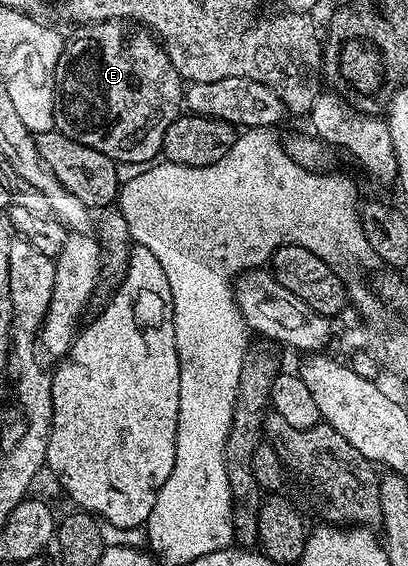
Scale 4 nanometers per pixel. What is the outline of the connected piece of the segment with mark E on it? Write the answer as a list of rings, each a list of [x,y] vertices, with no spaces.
[[[128,19],[95,21],[80,26],[81,30],[66,40],[57,64],[57,99],[59,113],[69,126],[68,132],[79,143],[103,151],[118,163],[126,161],[135,167],[152,162],[163,147],[167,127],[183,113],[183,78],[169,58],[164,44],[148,28]]]

